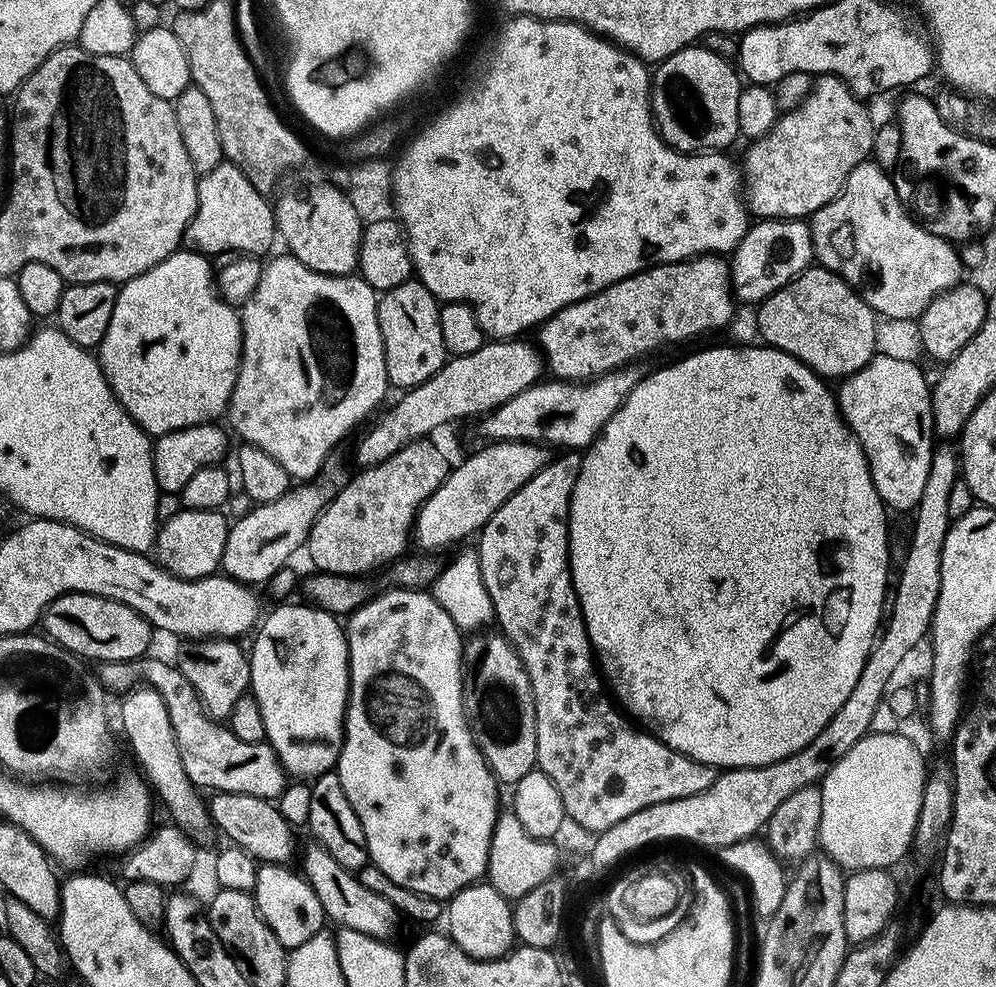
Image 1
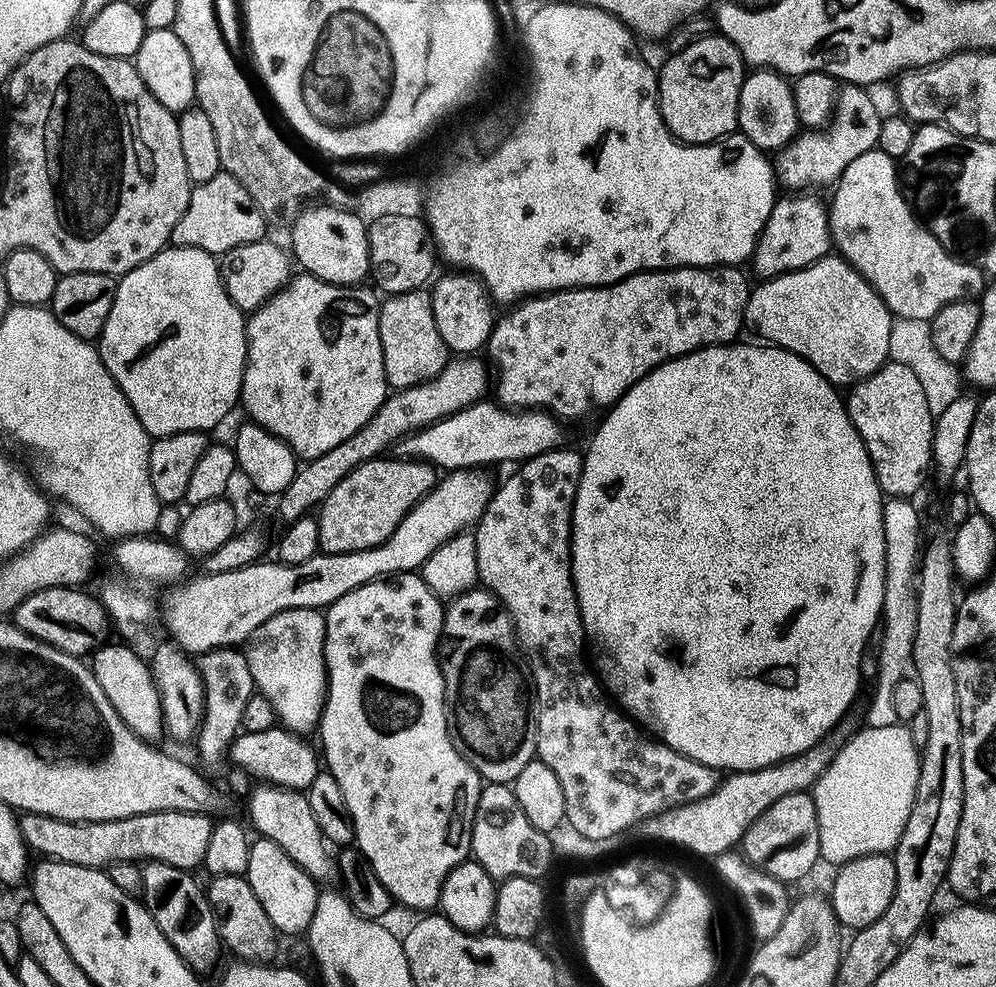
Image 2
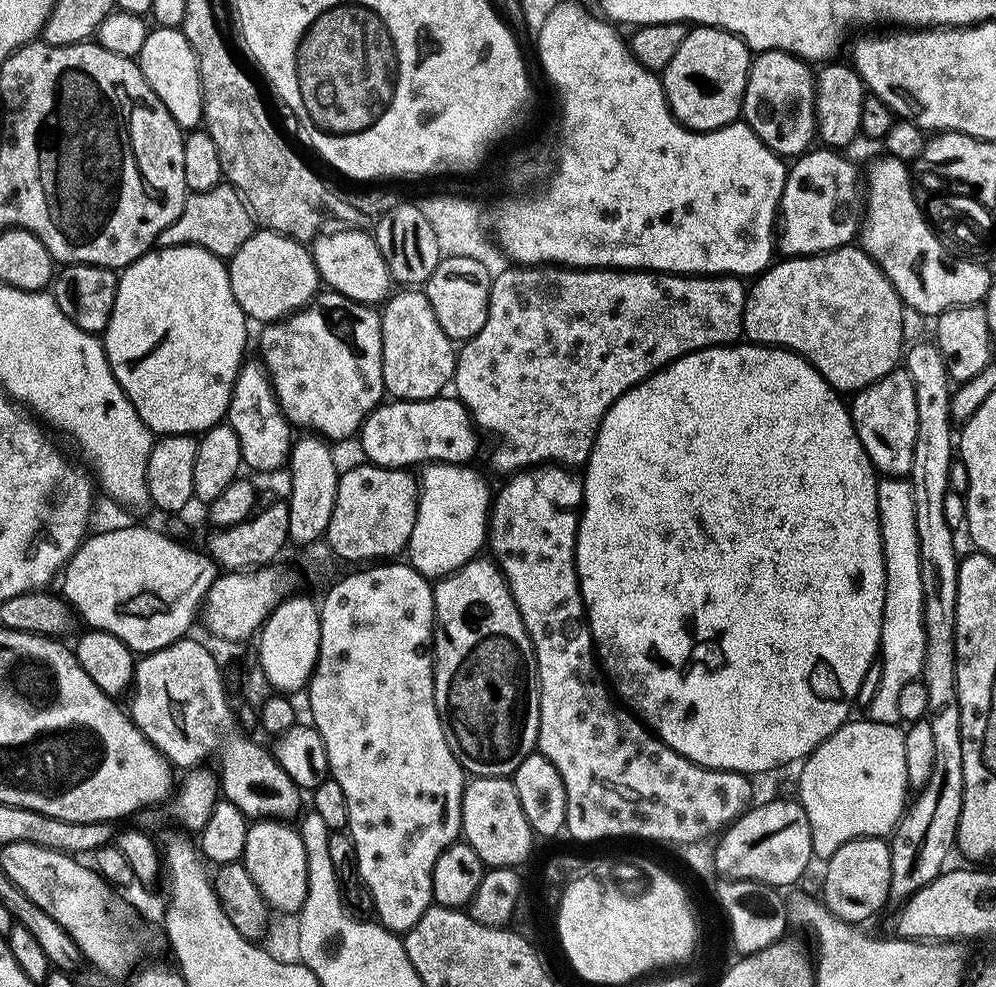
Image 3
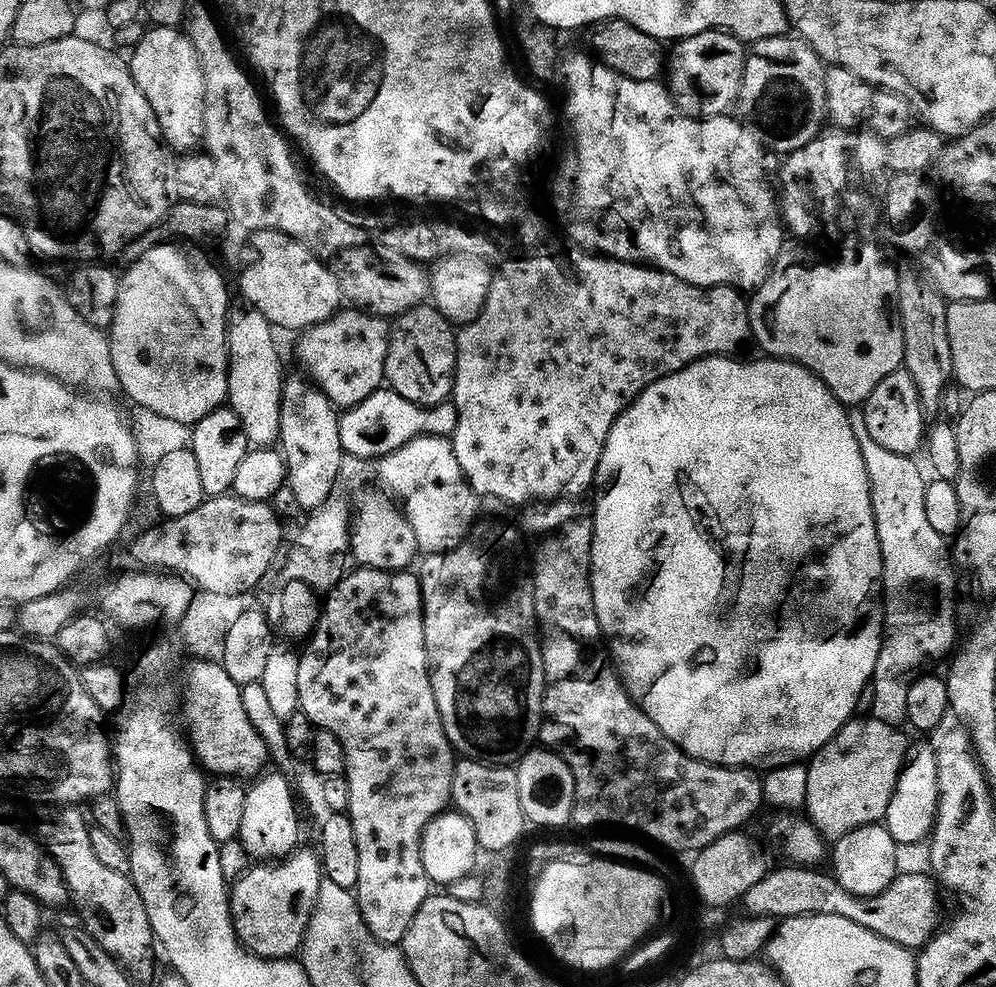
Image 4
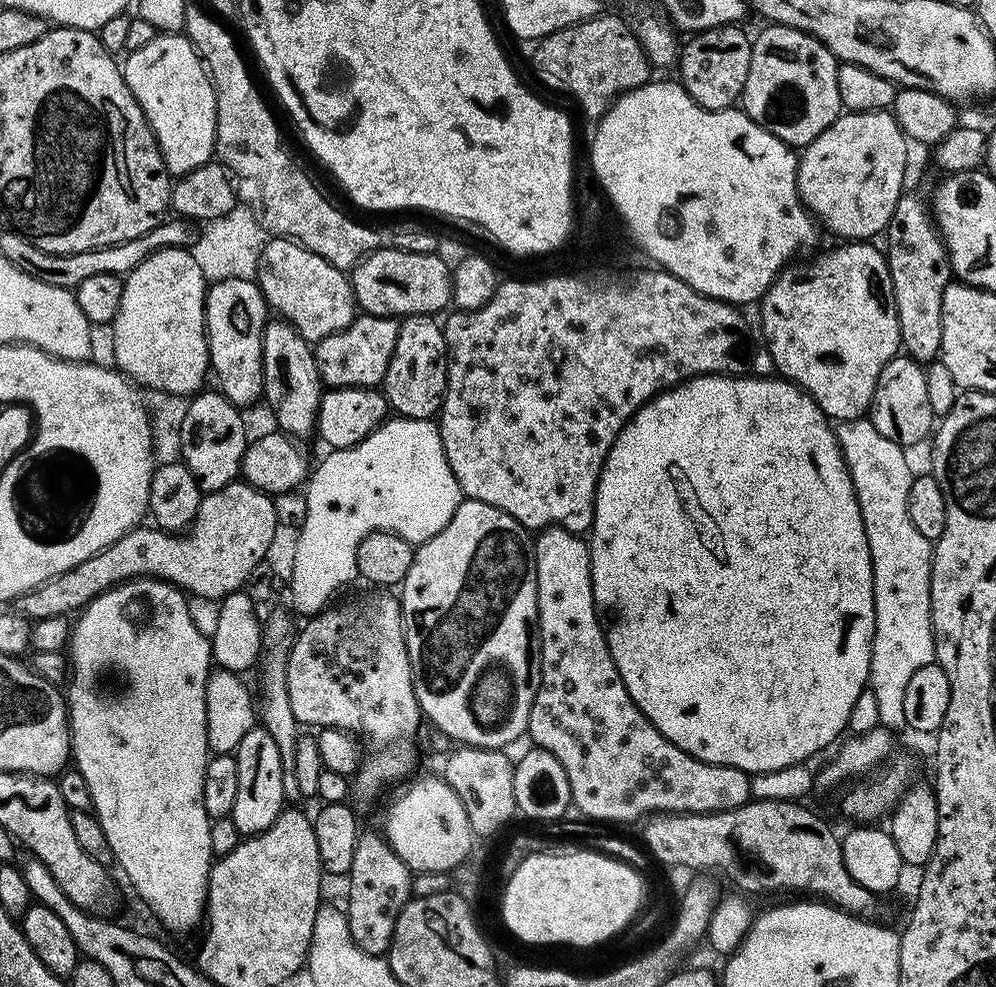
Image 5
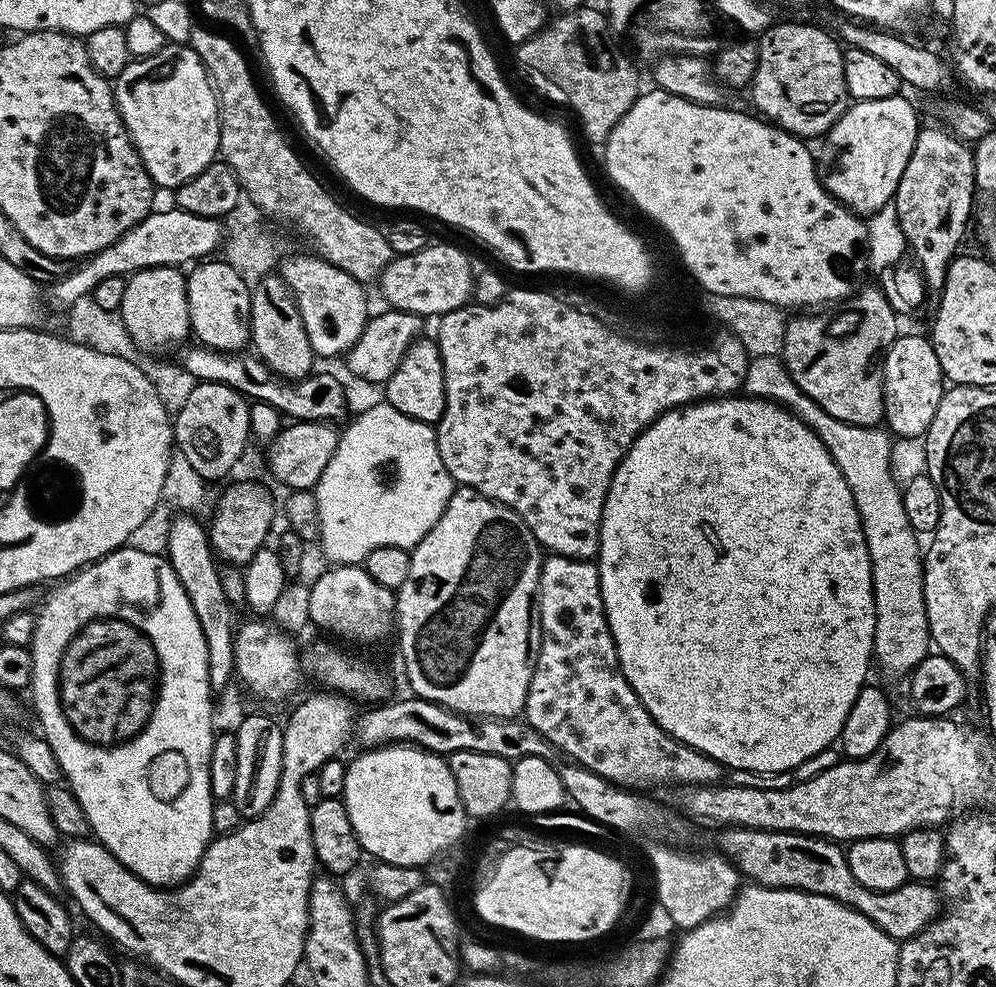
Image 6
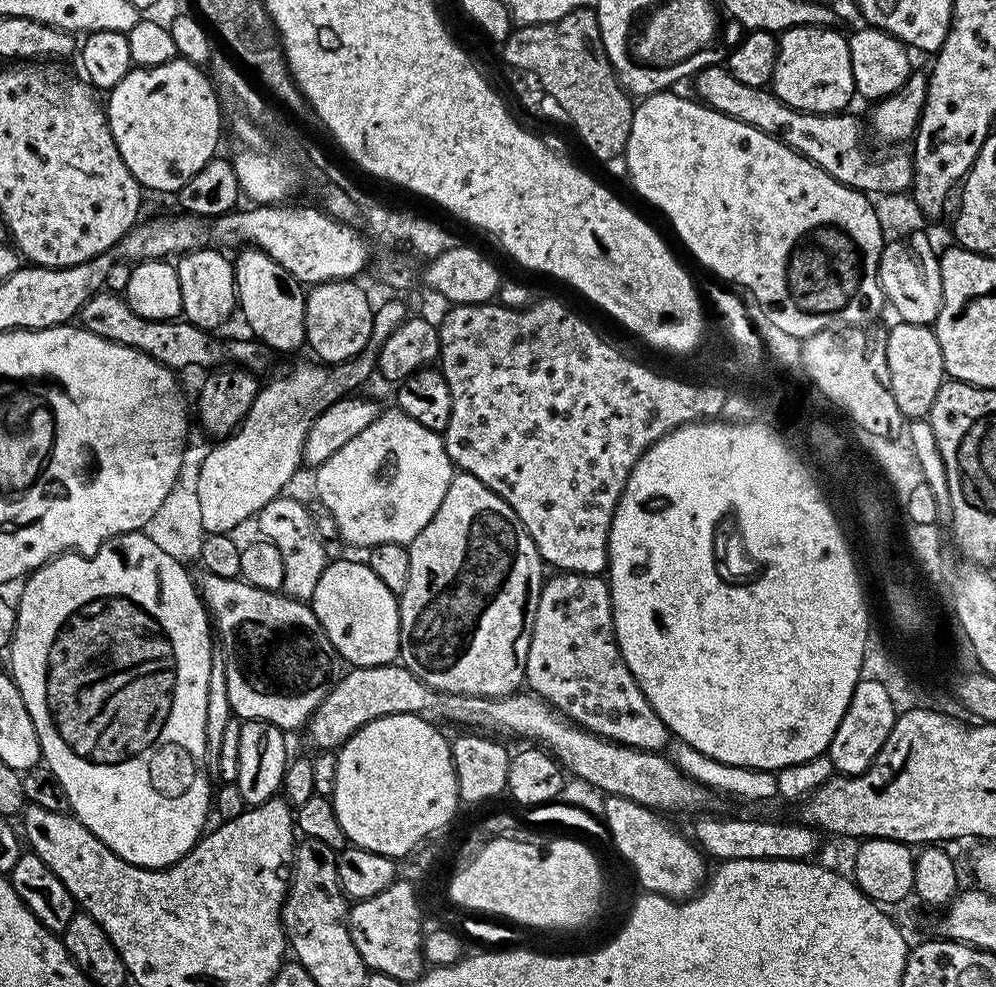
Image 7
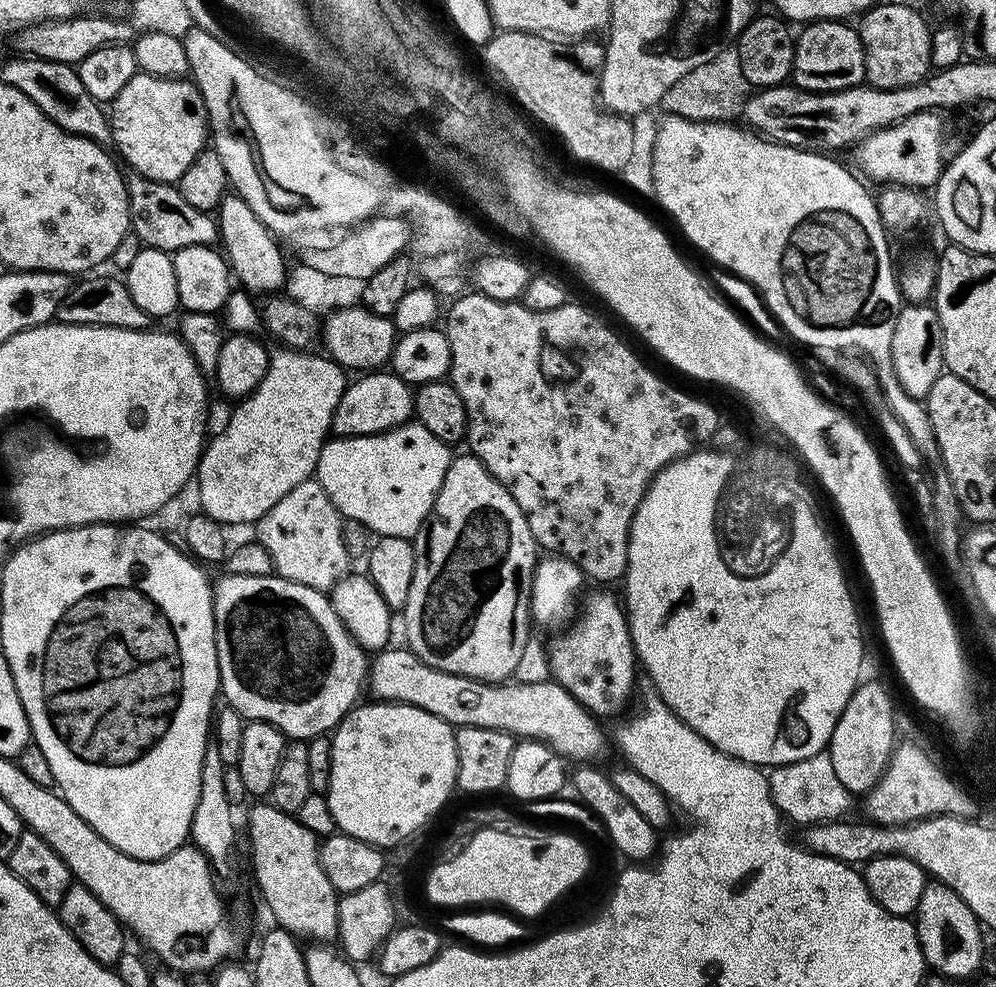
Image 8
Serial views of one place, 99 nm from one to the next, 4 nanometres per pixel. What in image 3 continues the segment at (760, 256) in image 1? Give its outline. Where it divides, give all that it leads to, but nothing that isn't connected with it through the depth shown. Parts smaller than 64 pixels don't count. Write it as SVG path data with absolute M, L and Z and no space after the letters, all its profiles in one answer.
M816 146L803 153L795 161L796 165L788 168L788 177L784 183L784 193L780 199L778 209L778 252L781 257L791 258L794 256L816 256L820 252L833 252L836 248L842 248L851 245L857 239L860 221L862 219L862 172L855 168L850 161L844 157L843 151L827 146Z

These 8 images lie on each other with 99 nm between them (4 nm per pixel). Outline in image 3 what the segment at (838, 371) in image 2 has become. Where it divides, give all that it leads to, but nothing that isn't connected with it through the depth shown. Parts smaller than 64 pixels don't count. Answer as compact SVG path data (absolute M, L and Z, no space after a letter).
M845 246L836 248L833 252L820 252L816 256L794 256L791 258L780 258L771 266L764 269L759 276L755 277L756 284L747 289L744 298L744 331L743 335L753 344L763 344L765 346L775 346L786 348L789 352L797 352L804 357L808 363L812 364L822 374L824 381L841 394L855 394L867 384L872 384L875 380L881 380L886 374L897 371L899 362L902 360L902 351L906 346L904 333L906 309L900 296L894 290L892 283L882 274L882 270L871 258L864 253L864 249L859 246Z

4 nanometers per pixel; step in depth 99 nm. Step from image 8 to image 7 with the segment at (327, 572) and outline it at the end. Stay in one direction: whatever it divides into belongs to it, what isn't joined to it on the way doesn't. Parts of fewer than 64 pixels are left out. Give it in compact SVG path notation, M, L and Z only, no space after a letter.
M279 496L273 499L258 513L259 535L275 544L282 555L284 580L281 589L284 594L300 598L316 588L316 582L328 563L328 555L324 544L317 537L311 511L307 505L286 497Z

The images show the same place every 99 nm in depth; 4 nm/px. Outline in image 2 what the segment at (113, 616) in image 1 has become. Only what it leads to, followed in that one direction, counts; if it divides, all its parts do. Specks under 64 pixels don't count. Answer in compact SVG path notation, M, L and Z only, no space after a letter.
M79 587L38 590L12 609L10 620L18 630L43 644L54 646L71 656L84 658L97 648L107 645L110 640L107 610L95 595L92 596L87 596Z

